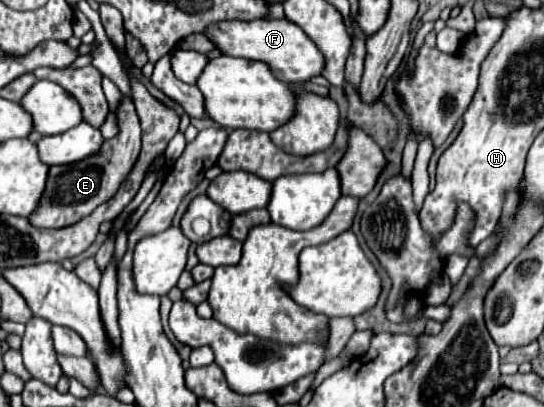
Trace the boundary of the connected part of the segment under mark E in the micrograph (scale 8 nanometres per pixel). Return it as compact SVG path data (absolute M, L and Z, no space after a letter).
M123 95L117 109L115 109L117 121L119 121L119 133L117 137L109 139L105 145L105 151L101 155L93 155L93 159L83 159L81 163L71 163L65 167L51 167L49 169L49 183L45 187L45 195L41 199L41 207L37 209L37 215L31 215L29 221L35 227L67 227L89 215L97 205L105 203L105 199L111 199L117 187L121 185L121 179L129 173L129 167L137 161L139 149L141 149L141 123L137 117L137 111L133 107L133 101Z

